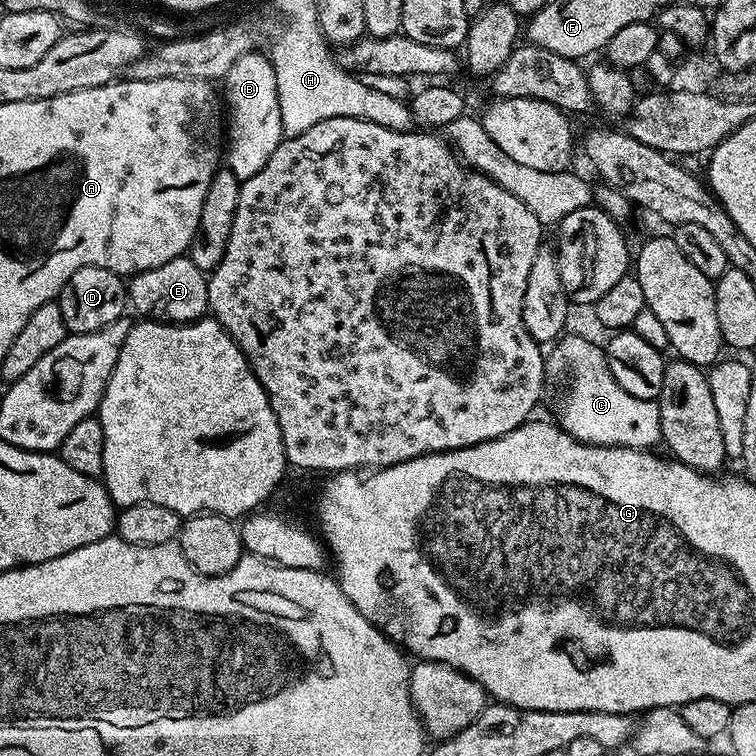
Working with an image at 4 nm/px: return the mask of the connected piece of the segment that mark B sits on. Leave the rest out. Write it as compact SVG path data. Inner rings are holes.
M260 50L242 54L222 81L222 100L226 109L224 126L224 164L241 182L253 177L265 165L284 135L281 108L278 106L278 82L274 66Z

